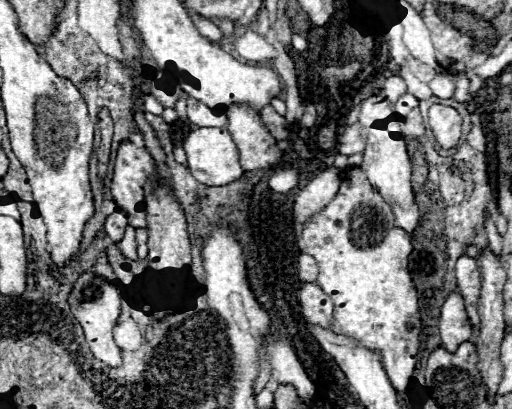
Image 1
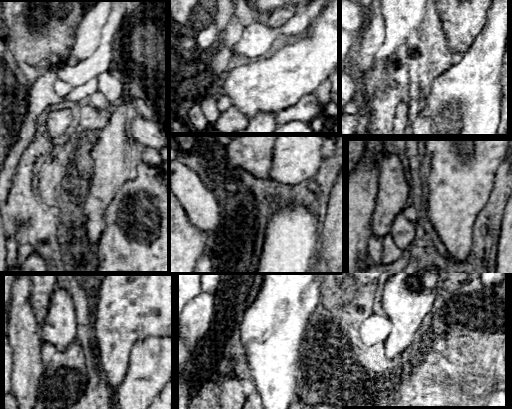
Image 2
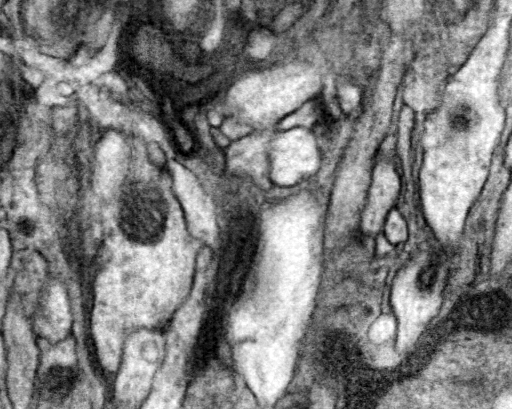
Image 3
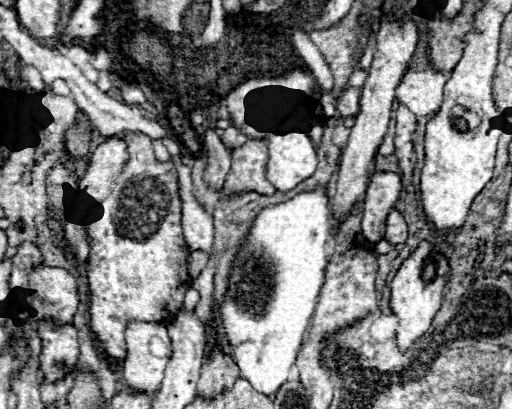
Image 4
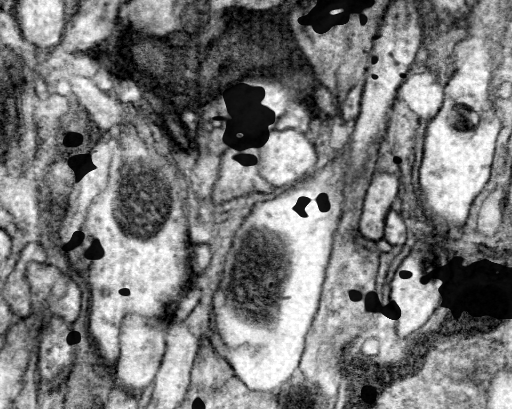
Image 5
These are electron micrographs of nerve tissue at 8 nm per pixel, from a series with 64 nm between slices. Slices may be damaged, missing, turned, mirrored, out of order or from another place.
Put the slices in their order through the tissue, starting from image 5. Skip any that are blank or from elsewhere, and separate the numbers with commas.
5, 4, 3, 2, 1

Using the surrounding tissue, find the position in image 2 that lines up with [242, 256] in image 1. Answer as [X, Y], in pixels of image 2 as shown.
[269, 255]

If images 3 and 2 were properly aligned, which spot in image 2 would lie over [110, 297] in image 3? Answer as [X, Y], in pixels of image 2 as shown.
[115, 300]

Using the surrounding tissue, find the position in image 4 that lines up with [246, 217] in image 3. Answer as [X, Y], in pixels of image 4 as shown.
[245, 222]

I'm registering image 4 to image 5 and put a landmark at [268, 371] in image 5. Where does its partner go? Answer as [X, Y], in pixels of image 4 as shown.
[268, 367]

